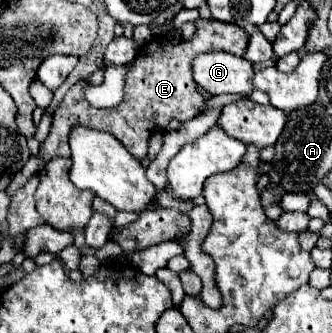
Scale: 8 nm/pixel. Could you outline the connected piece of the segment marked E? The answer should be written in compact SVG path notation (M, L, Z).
M198 18L196 32L192 40L172 40L164 34L154 36L146 46L142 46L140 54L128 64L126 74L126 86L124 86L124 100L114 108L94 108L84 98L84 86L86 82L78 82L68 90L62 104L54 112L54 122L48 138L40 144L40 158L42 162L50 162L56 156L70 156L68 146L68 134L74 126L104 130L110 134L116 134L116 138L128 148L128 152L134 154L134 158L142 160L148 152L148 140L154 132L166 132L168 122L172 118L178 120L190 120L204 108L204 96L198 92L196 82L192 80L192 68L190 62L200 52L208 50L226 50L236 56L244 56L248 48L250 36L244 28L232 24L232 22L216 22L214 18Z

